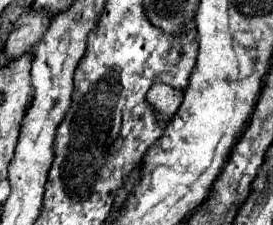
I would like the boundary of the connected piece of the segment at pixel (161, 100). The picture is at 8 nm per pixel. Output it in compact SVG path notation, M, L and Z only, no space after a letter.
M154 83L148 91L148 101L156 107L160 119L172 119L182 103L182 91L164 83Z

